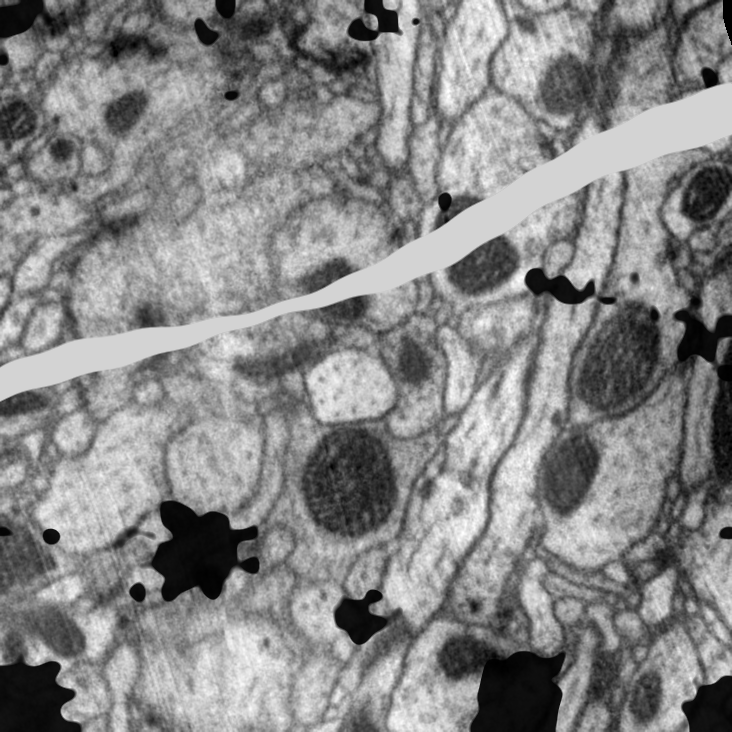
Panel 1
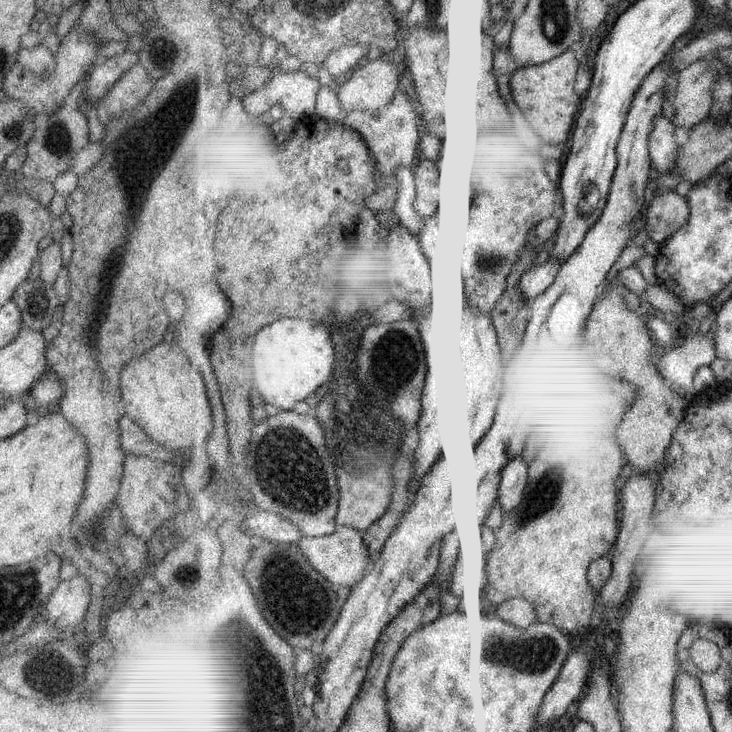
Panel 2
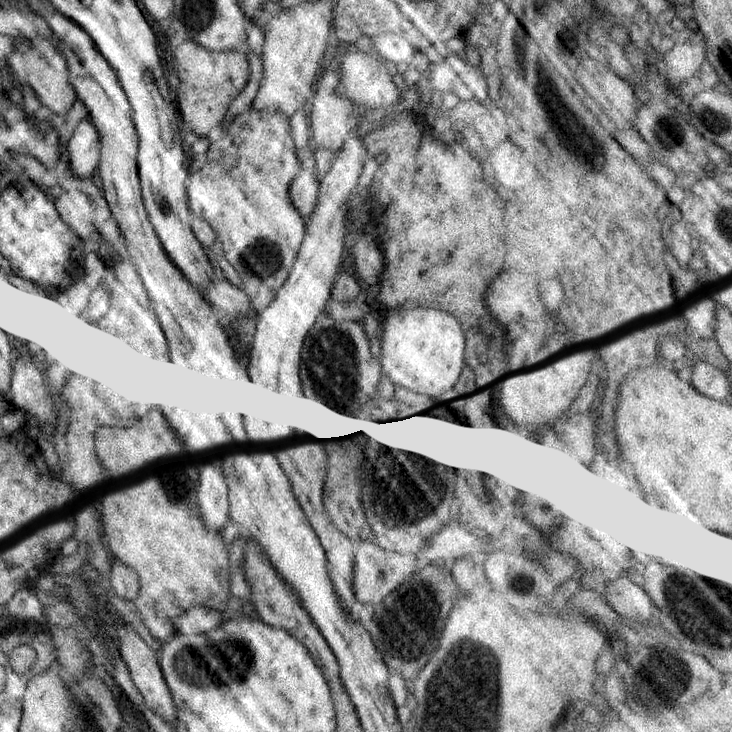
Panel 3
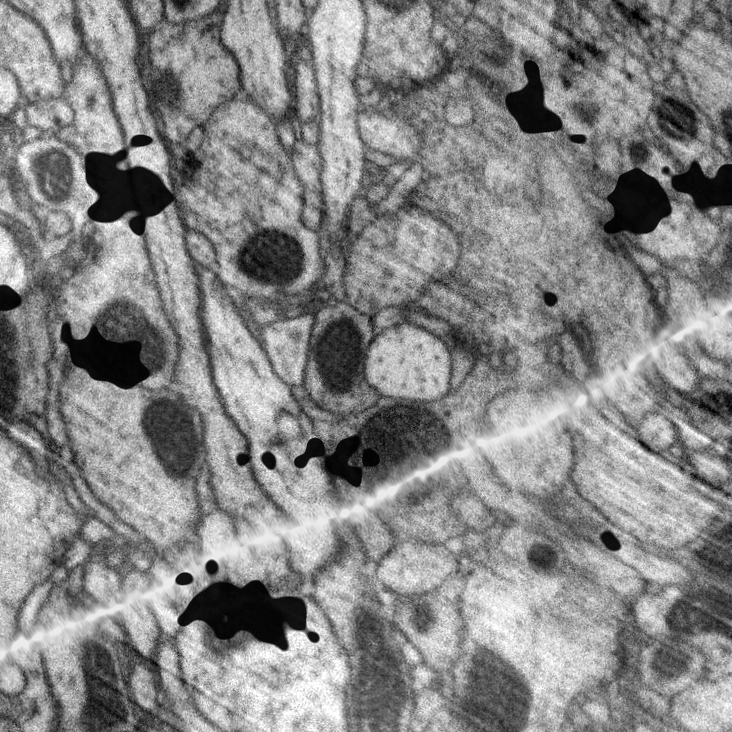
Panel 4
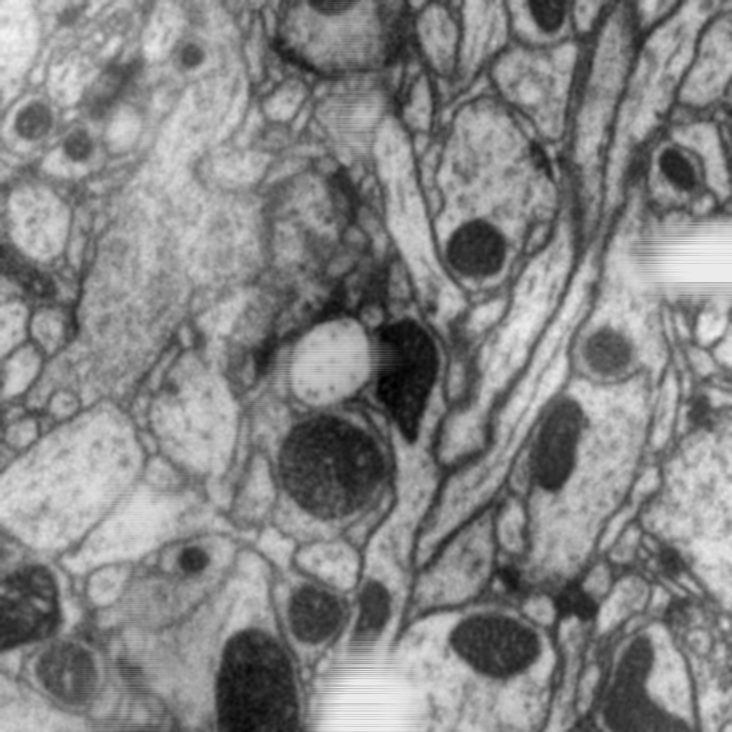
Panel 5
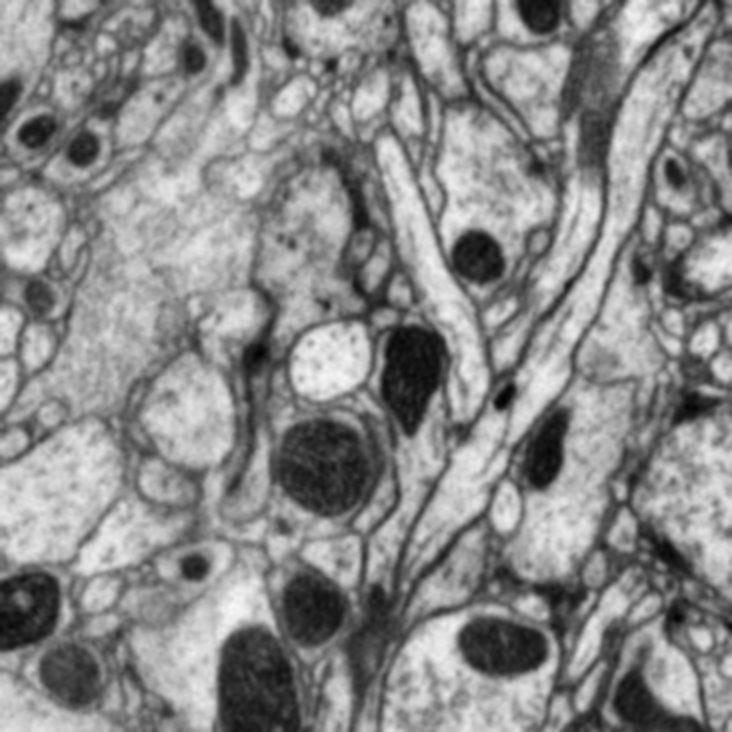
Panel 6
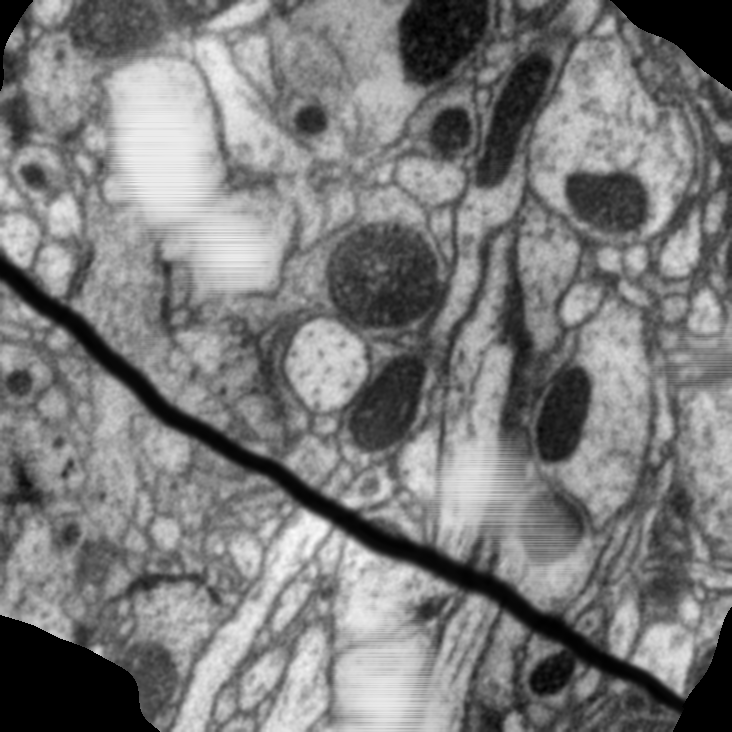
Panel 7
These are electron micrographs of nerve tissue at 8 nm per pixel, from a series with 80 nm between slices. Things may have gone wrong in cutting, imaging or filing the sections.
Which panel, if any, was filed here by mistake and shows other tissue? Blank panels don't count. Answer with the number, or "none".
none

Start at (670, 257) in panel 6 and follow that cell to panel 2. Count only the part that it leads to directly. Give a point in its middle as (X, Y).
(668, 214)

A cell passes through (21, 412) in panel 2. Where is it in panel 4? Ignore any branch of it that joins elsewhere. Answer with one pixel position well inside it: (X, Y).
(713, 468)

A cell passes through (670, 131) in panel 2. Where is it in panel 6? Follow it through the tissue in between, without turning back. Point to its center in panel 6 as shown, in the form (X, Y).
(675, 187)

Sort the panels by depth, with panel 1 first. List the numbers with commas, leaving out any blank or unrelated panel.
1, 4, 7, 5, 6, 3, 2

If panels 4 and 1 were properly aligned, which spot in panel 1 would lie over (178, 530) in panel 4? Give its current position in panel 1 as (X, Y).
(565, 571)

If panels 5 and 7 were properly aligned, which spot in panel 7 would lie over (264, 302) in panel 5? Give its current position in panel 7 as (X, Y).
(231, 387)

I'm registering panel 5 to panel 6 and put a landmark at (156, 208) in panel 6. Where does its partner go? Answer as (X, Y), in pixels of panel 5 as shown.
(152, 203)

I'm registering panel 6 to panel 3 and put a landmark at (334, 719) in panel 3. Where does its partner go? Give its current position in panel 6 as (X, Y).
(384, 701)

